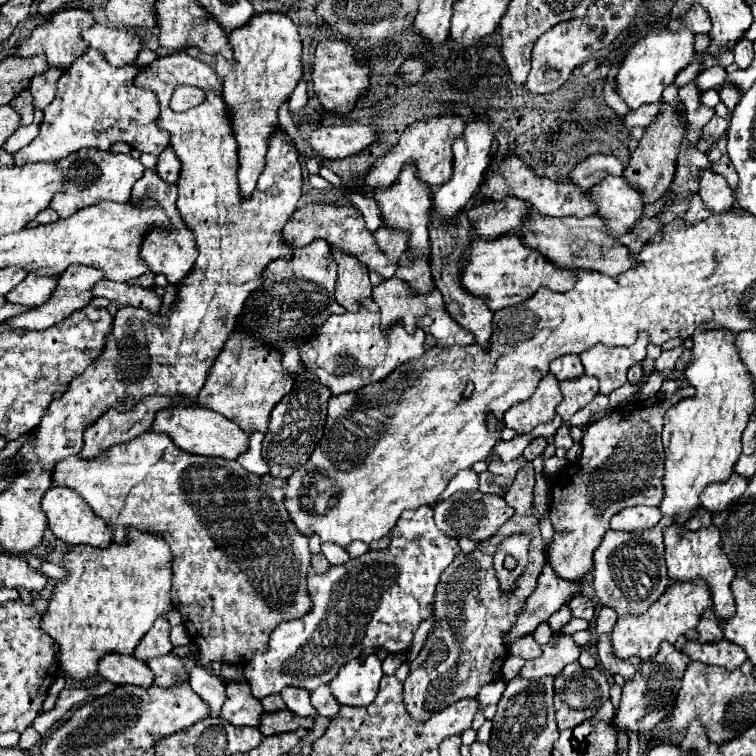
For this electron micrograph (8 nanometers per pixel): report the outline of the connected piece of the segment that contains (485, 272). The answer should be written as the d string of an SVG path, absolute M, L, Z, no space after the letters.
M507 234L497 240L473 240L469 246L469 256L465 256L465 272L463 272L463 284L473 292L475 296L481 296L485 304L493 312L503 310L507 306L515 306L525 302L533 292L539 288L549 288L553 292L567 292L575 286L575 274L557 270L553 264L545 260L539 252L533 252L531 248L525 248L517 234Z

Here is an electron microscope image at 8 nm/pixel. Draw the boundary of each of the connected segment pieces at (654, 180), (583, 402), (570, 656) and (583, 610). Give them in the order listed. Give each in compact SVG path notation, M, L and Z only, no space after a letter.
M671 104L663 106L663 114L645 128L645 136L641 138L639 146L631 154L629 166L625 168L625 180L637 188L645 200L645 206L659 200L668 190L676 170L676 158L683 137L682 126L679 126L677 112Z
M583 374L581 378L561 382L561 392L563 392L563 402L557 406L557 414L567 422L577 410L585 408L593 396L599 392L599 382L593 376Z
M561 634L557 640L551 640L543 646L543 654L535 660L525 662L521 676L529 680L539 680L543 676L557 676L563 666L575 662L581 654L581 648L569 634Z
M577 596L569 602L569 610L573 614L573 618L585 618L585 620L591 620L593 614L595 614L595 608L593 608L593 602L587 598L587 596Z

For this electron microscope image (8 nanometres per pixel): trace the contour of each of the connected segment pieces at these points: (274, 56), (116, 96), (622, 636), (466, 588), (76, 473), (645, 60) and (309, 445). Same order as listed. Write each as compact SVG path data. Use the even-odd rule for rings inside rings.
M263 12L263 14L255 14L253 20L249 20L249 24L245 24L245 28L237 28L237 32L229 32L229 42L233 46L233 56L235 62L227 62L223 60L225 72L221 70L221 76L225 80L223 86L223 100L227 102L233 120L233 130L235 130L235 138L239 144L239 188L243 196L251 196L259 174L265 168L265 152L267 152L267 142L271 138L271 134L277 130L277 110L279 106L291 96L291 92L295 90L297 82L303 76L303 64L301 64L301 38L297 32L297 26L293 24L293 20L285 14L279 12Z
M89 48L77 58L69 72L59 78L55 100L43 110L43 122L39 136L15 154L15 164L29 162L57 162L81 148L109 150L115 142L125 142L139 152L159 156L169 146L169 132L157 126L159 103L156 94L135 86L133 78L143 70L139 64L125 64L121 68L111 66L101 52Z
M693 580L693 584L671 584L665 594L645 612L637 616L619 616L613 628L613 650L619 658L639 656L641 660L653 658L663 640L675 644L675 640L687 630L695 628L701 614L711 608L709 588L701 584L701 580Z
M527 462L517 472L513 486L505 494L509 506L515 508L511 520L507 520L495 536L479 544L473 552L457 554L453 564L441 574L435 592L435 628L429 634L421 654L409 664L411 674L403 682L405 710L417 722L429 720L435 712L447 708L461 698L475 698L485 684L499 680L501 676L501 666L507 656L503 634L513 626L517 612L523 608L523 602L535 590L537 578L547 564L545 542L539 534L539 520L533 514L533 486L535 470L533 464ZM519 530L531 534L529 564L523 572L523 586L515 586L513 592L501 594L501 588L497 584L497 572L493 568L493 554L497 550L497 544L505 536Z
M145 432L127 444L109 448L93 460L71 456L59 462L53 472L53 482L77 490L93 512L109 522L117 544L127 544L127 528L159 534L168 543L173 554L171 602L173 608L181 612L183 624L199 648L199 662L189 673L189 684L193 692L209 704L207 716L219 716L225 702L225 682L211 674L211 662L247 664L255 650L265 650L269 634L277 624L301 618L311 608L307 594L311 564L309 538L293 528L283 504L285 492L247 472L235 460L193 456L181 452L169 436Z
M653 30L637 46L633 46L625 60L619 66L617 86L619 96L627 102L631 110L637 110L641 104L653 104L661 100L663 90L675 80L679 70L683 70L695 56L695 34L691 30Z
M297 382L293 390L273 408L269 430L263 440L263 458L271 468L271 476L289 478L309 460L311 452L323 436L329 396L329 388L325 388L321 382Z

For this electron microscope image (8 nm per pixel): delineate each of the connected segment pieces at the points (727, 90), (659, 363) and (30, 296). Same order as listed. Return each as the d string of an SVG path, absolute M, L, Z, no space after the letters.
M725 84L725 88L721 90L721 102L729 108L729 112L737 106L739 98L741 98L741 96L737 96L737 90L735 90L731 84Z
M681 348L665 350L657 360L655 360L655 372L659 372L663 378L675 370L675 362L681 356Z
M29 274L17 288L13 288L5 298L11 304L23 304L27 308L35 308L45 304L45 300L49 300L49 296L55 292L57 288L57 280L59 276L37 276L37 274Z

